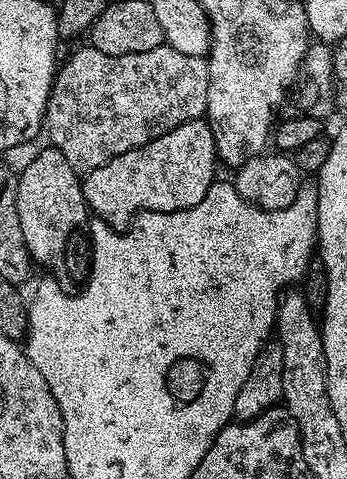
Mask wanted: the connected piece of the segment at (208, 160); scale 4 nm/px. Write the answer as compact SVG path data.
M196 118L163 136L107 160L81 178L85 203L100 221L114 228L128 227L145 210L171 212L186 210L203 196L215 181L213 169L219 166L213 133L205 118Z

